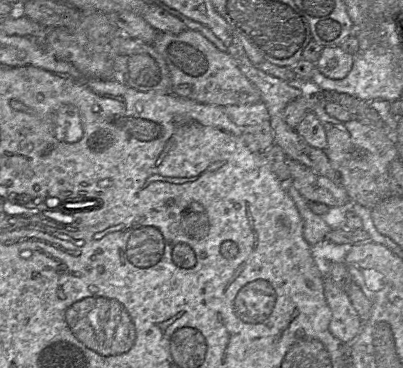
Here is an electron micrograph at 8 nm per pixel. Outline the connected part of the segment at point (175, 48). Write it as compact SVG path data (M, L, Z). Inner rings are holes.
M191 29L178 34L158 32L152 45L167 65L172 94L215 106L261 102L260 91L242 73L234 59L216 48L200 32Z

